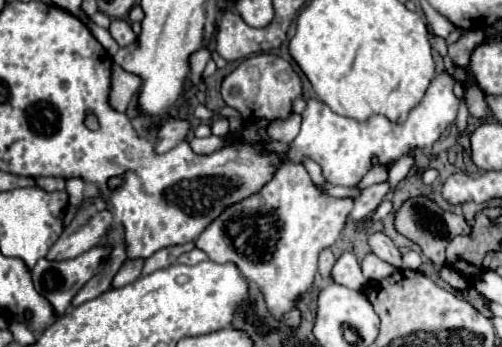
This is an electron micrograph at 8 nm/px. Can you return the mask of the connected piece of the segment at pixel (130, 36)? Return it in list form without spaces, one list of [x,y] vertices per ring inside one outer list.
[[[113,20],[109,32],[111,32],[111,36],[115,38],[115,42],[119,46],[129,46],[129,44],[133,44],[137,40],[137,34],[133,32],[133,28],[129,26],[127,20]]]

